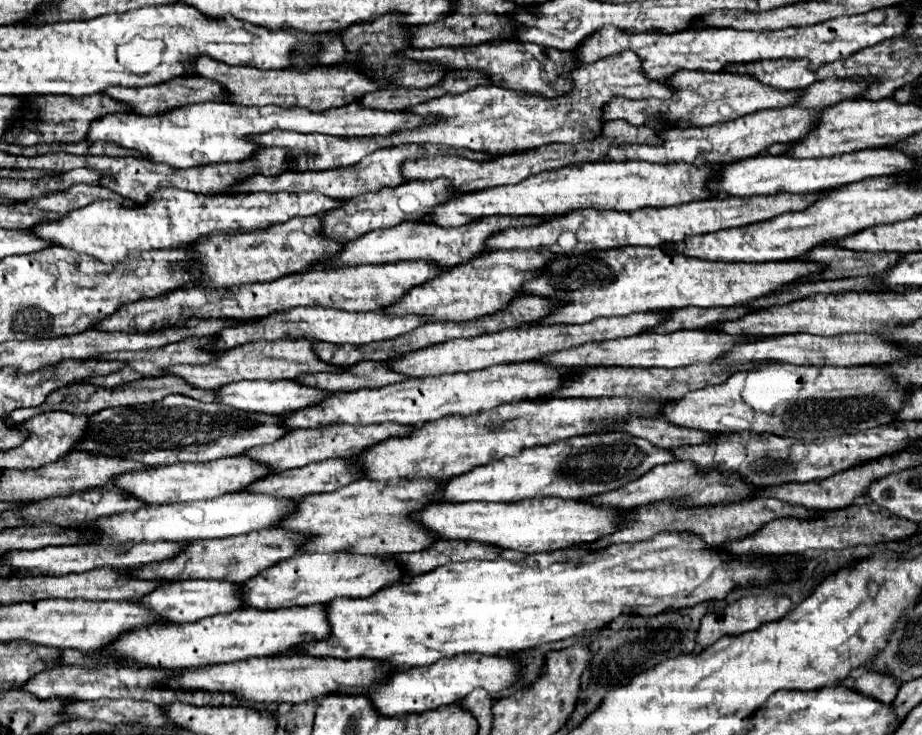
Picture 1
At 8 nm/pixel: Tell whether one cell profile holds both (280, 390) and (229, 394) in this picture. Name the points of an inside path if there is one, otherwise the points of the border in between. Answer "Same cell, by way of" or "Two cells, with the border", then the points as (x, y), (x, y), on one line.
Same cell, by way of (253, 387)

